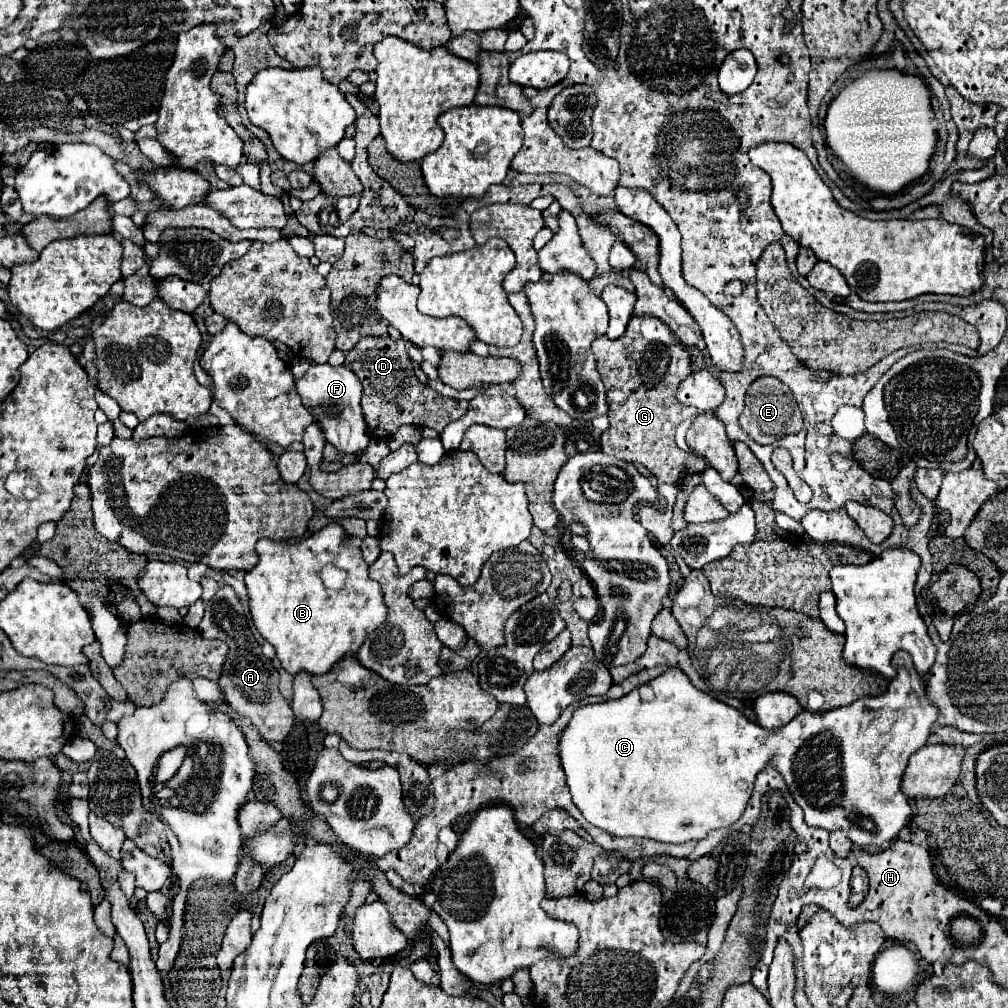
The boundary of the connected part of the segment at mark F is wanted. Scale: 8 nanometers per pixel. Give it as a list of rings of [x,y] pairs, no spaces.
[[[312,364],[302,378],[296,378],[294,386],[296,386],[296,394],[302,398],[302,404],[310,408],[314,420],[320,424],[326,442],[336,446],[336,450],[354,454],[356,450],[364,450],[370,444],[370,436],[360,408],[362,386],[350,368]]]

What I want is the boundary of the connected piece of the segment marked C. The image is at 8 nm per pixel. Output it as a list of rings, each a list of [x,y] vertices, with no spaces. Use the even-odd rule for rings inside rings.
[[[896,652],[894,658],[892,658],[892,666],[898,670],[896,678],[890,682],[886,694],[878,696],[878,698],[858,698],[856,702],[848,704],[848,706],[842,706],[842,708],[834,708],[834,710],[828,710],[828,712],[820,712],[820,714],[812,714],[808,710],[802,710],[794,720],[790,720],[786,726],[780,726],[780,728],[774,728],[774,730],[764,730],[760,728],[758,724],[750,722],[742,712],[730,708],[728,704],[712,698],[710,694],[698,690],[694,684],[690,684],[688,676],[684,676],[680,670],[676,668],[670,668],[666,672],[662,672],[660,676],[656,676],[654,680],[648,682],[648,686],[654,690],[654,698],[652,700],[642,700],[640,698],[640,690],[634,688],[630,694],[618,698],[618,700],[608,700],[608,702],[600,702],[600,704],[588,704],[588,706],[580,706],[570,724],[566,726],[566,730],[562,732],[560,736],[560,760],[562,760],[562,768],[564,768],[564,774],[566,774],[566,782],[568,782],[568,788],[572,792],[572,800],[574,804],[578,806],[578,810],[584,814],[584,818],[612,834],[612,836],[634,836],[634,838],[650,838],[650,840],[658,840],[658,842],[668,842],[668,844],[682,844],[682,842],[690,842],[690,840],[702,840],[708,836],[710,830],[718,830],[718,828],[726,828],[730,824],[734,824],[748,800],[750,800],[750,794],[752,794],[752,786],[756,782],[756,774],[764,770],[764,766],[768,764],[768,760],[776,766],[776,770],[784,776],[796,804],[804,810],[804,820],[808,826],[816,826],[816,828],[824,828],[824,830],[846,830],[848,832],[848,838],[858,844],[858,846],[888,846],[896,836],[898,832],[908,824],[910,820],[910,814],[912,814],[912,808],[910,808],[910,802],[908,798],[902,794],[900,790],[900,784],[902,784],[902,776],[904,776],[904,770],[908,766],[908,758],[920,750],[926,740],[928,740],[928,734],[930,734],[930,728],[932,724],[936,722],[938,718],[938,710],[934,706],[928,704],[928,698],[924,694],[926,690],[926,684],[922,680],[920,674],[916,674],[914,666],[912,666],[912,658],[908,658],[908,654],[904,652]]]

